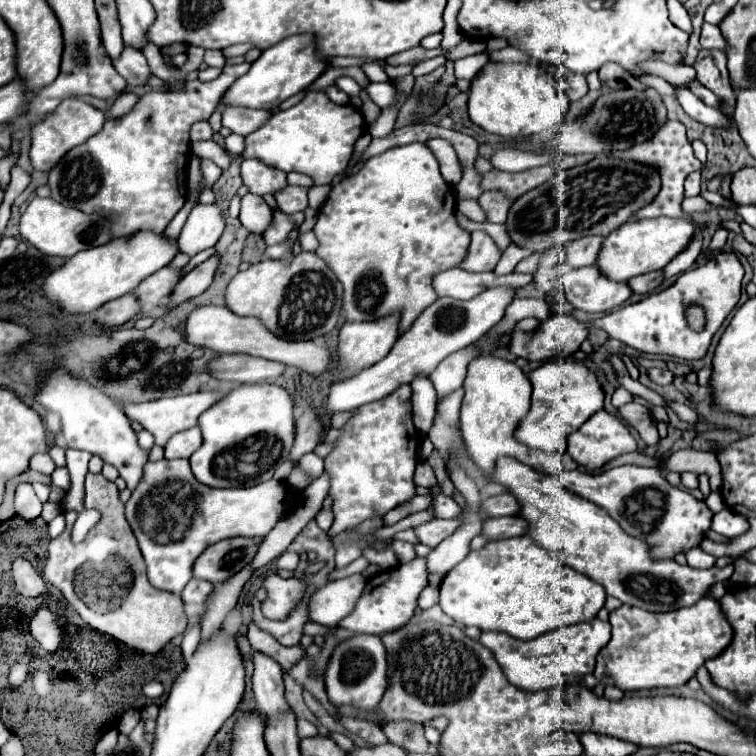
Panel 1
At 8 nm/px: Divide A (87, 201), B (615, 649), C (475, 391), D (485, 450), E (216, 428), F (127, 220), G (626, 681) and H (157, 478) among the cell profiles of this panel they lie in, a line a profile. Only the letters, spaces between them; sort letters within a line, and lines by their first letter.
A F
B G
C D
E
H

